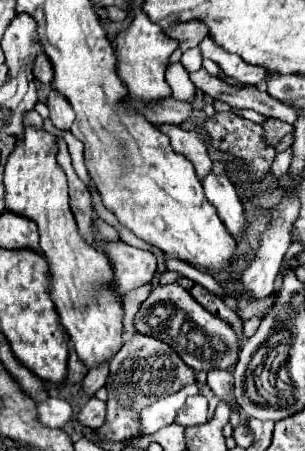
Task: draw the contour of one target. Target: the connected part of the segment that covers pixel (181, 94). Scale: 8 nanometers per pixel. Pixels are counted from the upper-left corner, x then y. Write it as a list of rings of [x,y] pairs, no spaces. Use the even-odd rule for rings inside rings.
[[[182,62],[168,64],[168,68],[166,68],[166,82],[168,82],[170,90],[172,90],[172,98],[190,102],[194,98],[194,94],[196,94],[196,86],[190,82],[188,72],[182,66]]]

